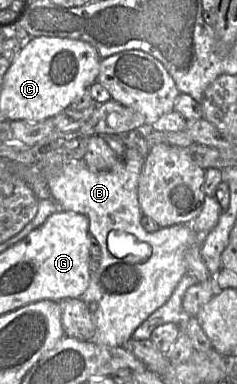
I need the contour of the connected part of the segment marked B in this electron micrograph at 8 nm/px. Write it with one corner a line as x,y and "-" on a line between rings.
126,147
120,161
110,170
107,171
93,171
88,168
84,160
67,161
60,168
51,171
46,175
46,183
50,191
51,198
55,201
58,207
65,211
73,211
85,215
89,220
89,233
93,235
99,243
101,248
101,257
99,258
99,267
90,275
90,282
86,291
81,295
80,299
87,305
95,325
94,336
89,340
90,342
107,345
111,347
123,346
129,340
134,331
157,309
163,306
172,296
177,285
182,277
188,273
187,264
185,261
186,251
194,244
202,242
200,236
190,224
176,224
164,228
159,228
156,232
150,233
144,229
141,224
142,211
138,199
138,184
141,171
145,163
146,156
142,155
137,149

